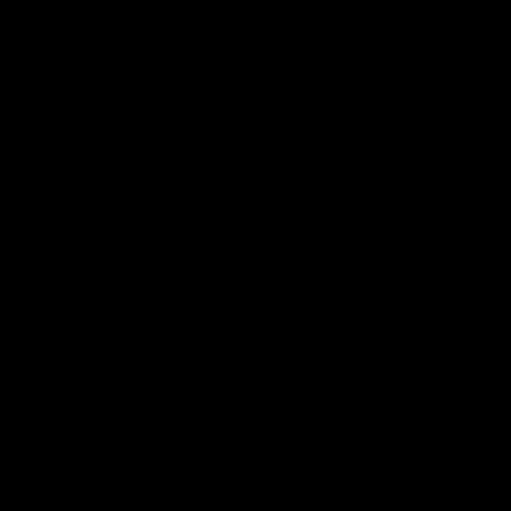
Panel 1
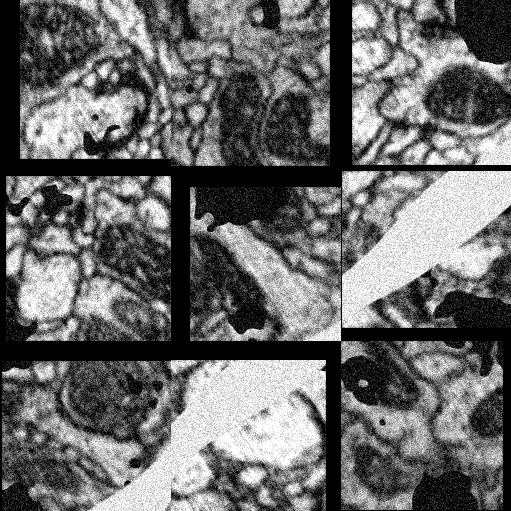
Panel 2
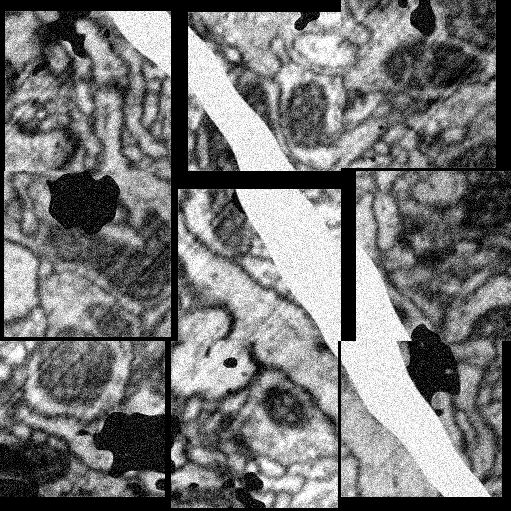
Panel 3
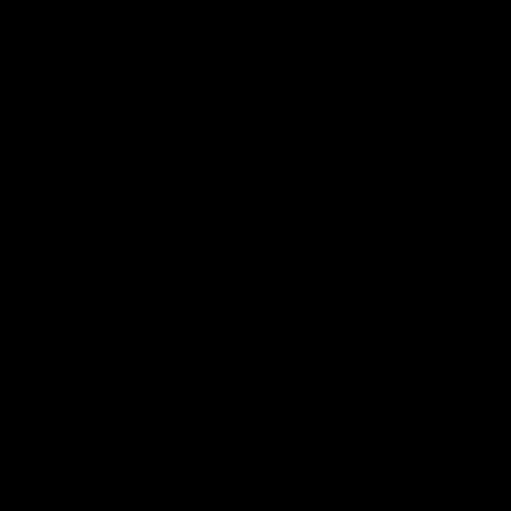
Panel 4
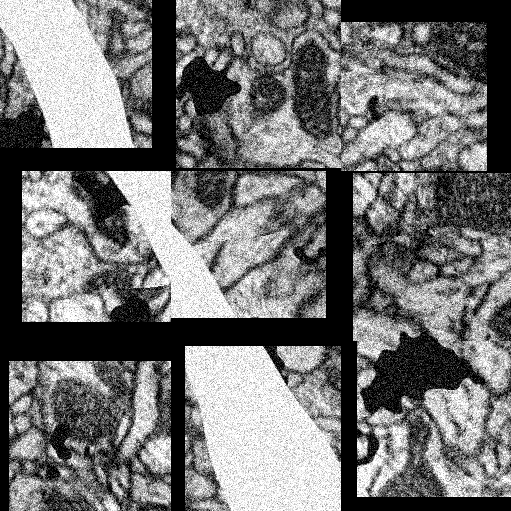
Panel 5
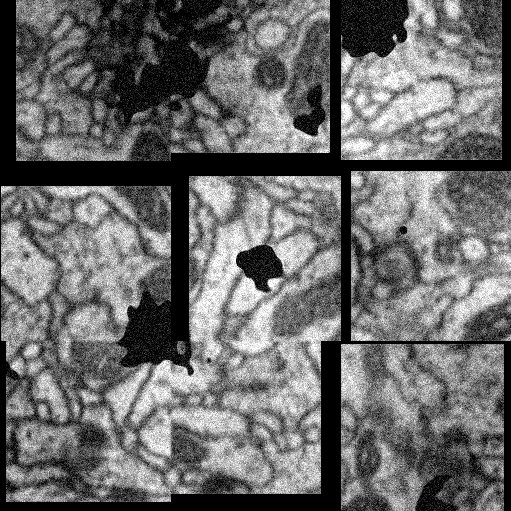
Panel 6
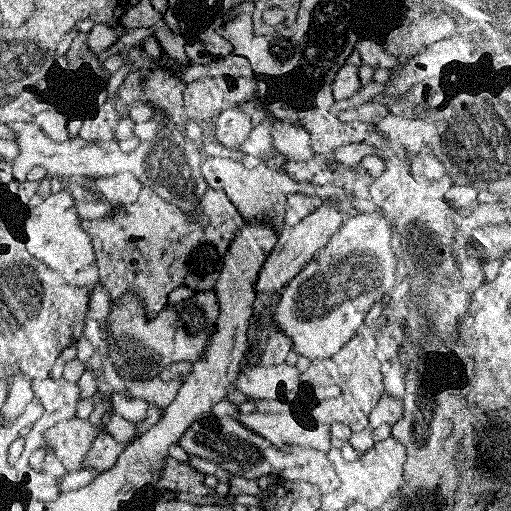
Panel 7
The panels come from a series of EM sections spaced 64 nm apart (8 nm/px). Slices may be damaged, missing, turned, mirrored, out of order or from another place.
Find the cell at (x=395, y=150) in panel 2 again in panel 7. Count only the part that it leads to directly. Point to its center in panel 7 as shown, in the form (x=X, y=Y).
(x=347, y=83)

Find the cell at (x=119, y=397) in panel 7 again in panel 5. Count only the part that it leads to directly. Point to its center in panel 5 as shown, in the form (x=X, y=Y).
(x=79, y=508)

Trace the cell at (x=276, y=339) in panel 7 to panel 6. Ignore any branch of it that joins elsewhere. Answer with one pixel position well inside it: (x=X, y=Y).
(x=211, y=352)

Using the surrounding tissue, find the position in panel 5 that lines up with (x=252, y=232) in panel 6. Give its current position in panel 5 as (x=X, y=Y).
(x=204, y=207)

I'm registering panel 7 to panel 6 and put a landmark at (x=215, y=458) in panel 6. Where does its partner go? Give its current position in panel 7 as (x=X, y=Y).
(x=282, y=465)

